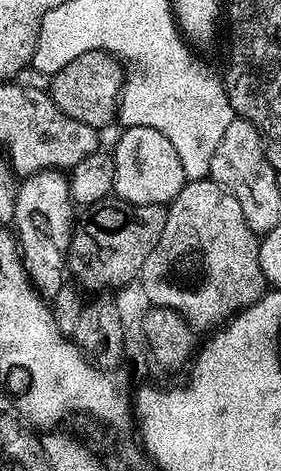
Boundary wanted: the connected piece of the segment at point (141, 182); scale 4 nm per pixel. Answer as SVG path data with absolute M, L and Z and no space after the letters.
M130 126L119 131L120 139L116 142L116 150L111 151L114 160L115 197L130 204L154 204L164 206L174 201L178 192L182 192L185 184L182 172L182 160L178 160L178 152L174 144L162 136L162 132L154 132L154 128Z

